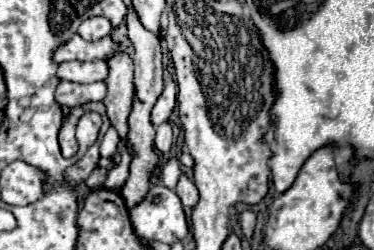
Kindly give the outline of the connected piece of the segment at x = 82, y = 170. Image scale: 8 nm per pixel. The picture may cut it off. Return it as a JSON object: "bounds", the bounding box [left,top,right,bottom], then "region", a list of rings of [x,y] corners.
{"bounds":[65,132,103,184],"region":[[[99,132],[99,138],[93,144],[93,148],[89,148],[81,160],[77,160],[71,168],[67,168],[65,174],[67,174],[67,178],[69,178],[71,184],[79,184],[81,180],[87,180],[89,178],[89,174],[93,172],[93,168],[99,162],[99,144],[101,144],[101,140],[103,140],[103,136]]]}

